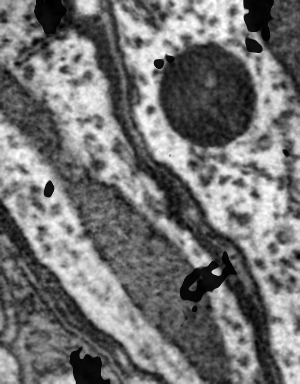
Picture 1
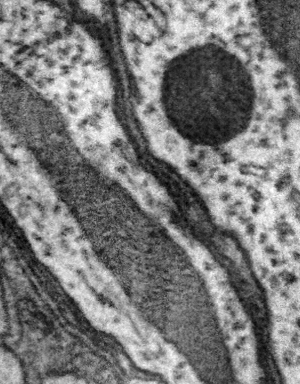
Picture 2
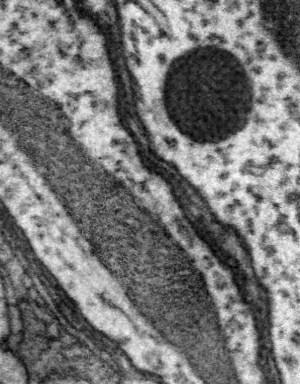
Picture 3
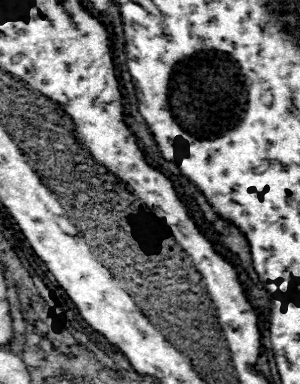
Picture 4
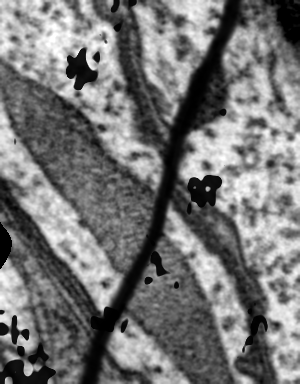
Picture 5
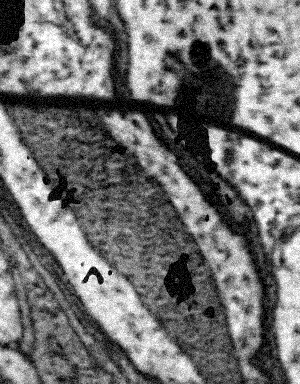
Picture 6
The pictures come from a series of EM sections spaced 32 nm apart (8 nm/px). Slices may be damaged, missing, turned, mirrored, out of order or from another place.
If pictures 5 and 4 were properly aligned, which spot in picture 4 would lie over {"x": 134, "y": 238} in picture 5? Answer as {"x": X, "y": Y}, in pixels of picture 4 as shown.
{"x": 115, "y": 232}

